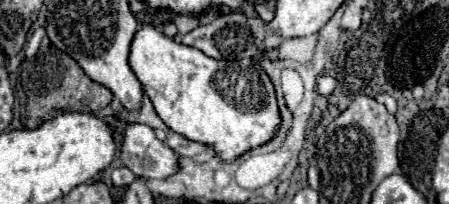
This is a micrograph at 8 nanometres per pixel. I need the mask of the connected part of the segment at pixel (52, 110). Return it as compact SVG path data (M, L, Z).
M48 37L42 39L40 51L34 59L24 59L20 65L20 79L24 83L28 101L26 101L26 127L34 129L42 125L44 121L54 119L60 111L88 111L94 113L98 109L104 109L112 101L112 91L104 85L94 83L80 65L66 55L64 51L56 49Z

